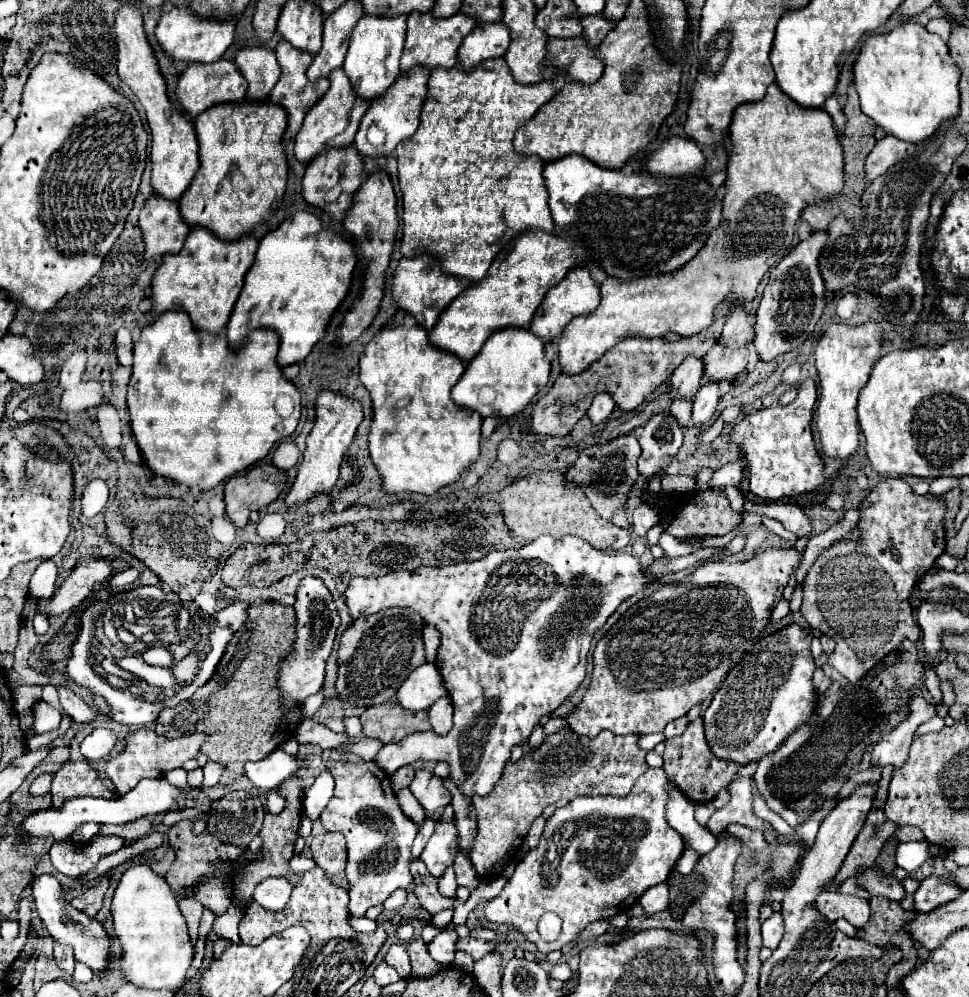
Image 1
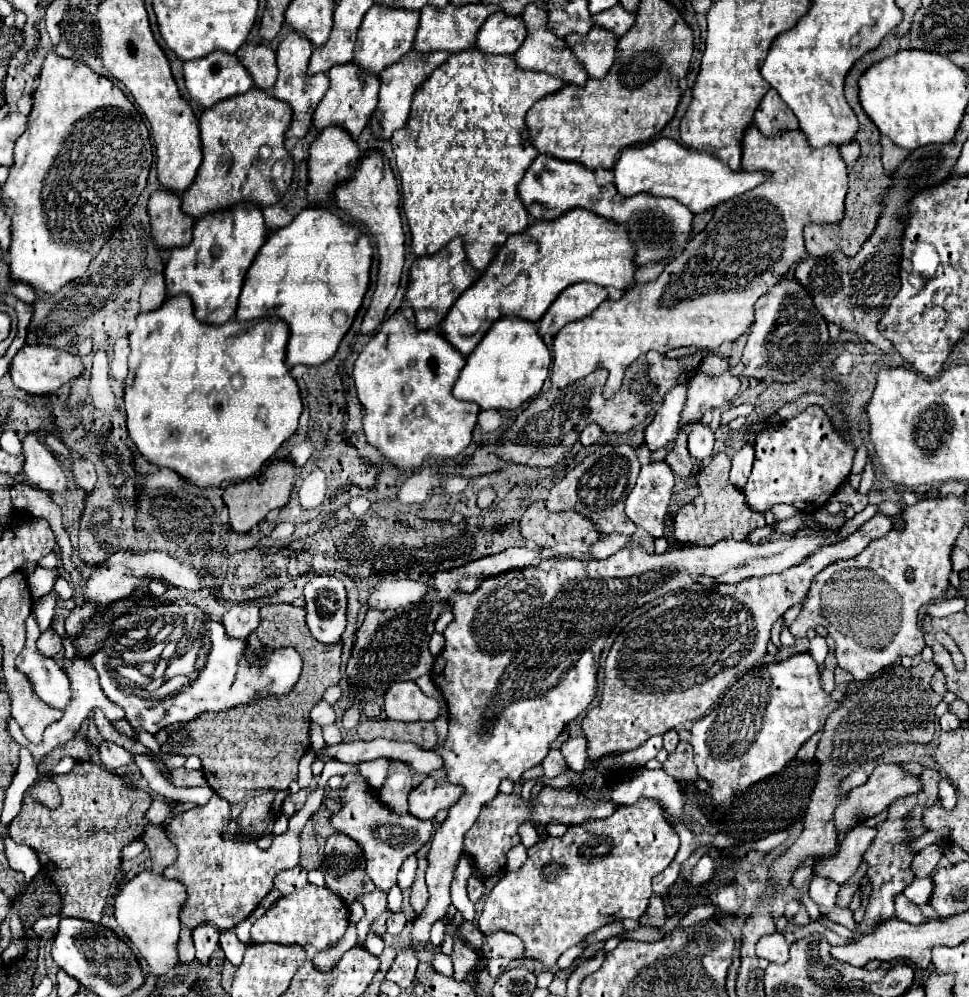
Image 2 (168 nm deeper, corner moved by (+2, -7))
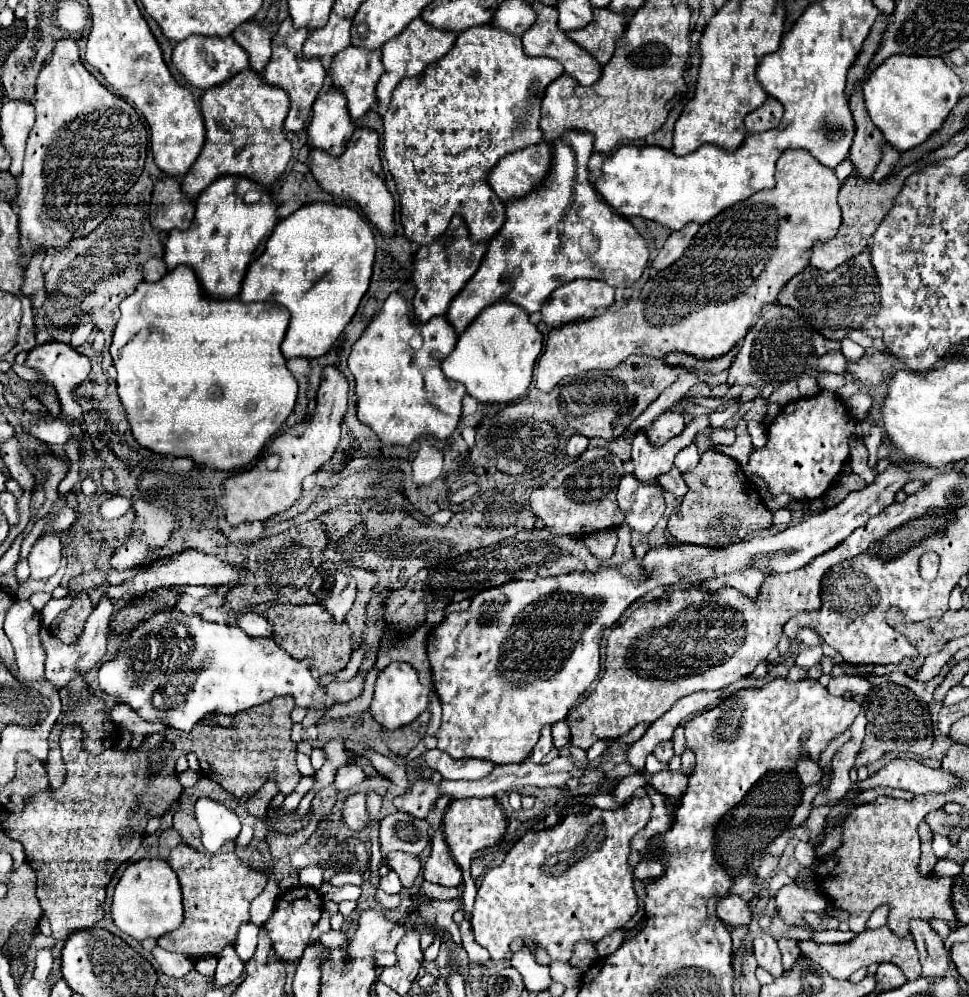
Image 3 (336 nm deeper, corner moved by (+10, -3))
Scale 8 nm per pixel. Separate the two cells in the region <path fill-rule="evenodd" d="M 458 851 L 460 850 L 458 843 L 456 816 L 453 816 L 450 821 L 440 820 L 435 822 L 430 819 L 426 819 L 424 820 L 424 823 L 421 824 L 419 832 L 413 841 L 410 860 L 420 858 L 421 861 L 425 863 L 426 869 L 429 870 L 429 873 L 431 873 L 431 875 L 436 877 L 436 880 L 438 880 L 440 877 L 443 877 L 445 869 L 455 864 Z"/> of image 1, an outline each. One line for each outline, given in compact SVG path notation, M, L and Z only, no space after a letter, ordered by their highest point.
M456 816L450 821L436 821L427 846L422 849L420 859L429 873L438 880L445 869L455 864L459 850Z
M430 819L424 820L424 823L421 824L419 832L415 836L413 845L411 847L410 860L420 858L422 849L425 849L425 846L427 846L427 843L433 834L434 825L435 821Z

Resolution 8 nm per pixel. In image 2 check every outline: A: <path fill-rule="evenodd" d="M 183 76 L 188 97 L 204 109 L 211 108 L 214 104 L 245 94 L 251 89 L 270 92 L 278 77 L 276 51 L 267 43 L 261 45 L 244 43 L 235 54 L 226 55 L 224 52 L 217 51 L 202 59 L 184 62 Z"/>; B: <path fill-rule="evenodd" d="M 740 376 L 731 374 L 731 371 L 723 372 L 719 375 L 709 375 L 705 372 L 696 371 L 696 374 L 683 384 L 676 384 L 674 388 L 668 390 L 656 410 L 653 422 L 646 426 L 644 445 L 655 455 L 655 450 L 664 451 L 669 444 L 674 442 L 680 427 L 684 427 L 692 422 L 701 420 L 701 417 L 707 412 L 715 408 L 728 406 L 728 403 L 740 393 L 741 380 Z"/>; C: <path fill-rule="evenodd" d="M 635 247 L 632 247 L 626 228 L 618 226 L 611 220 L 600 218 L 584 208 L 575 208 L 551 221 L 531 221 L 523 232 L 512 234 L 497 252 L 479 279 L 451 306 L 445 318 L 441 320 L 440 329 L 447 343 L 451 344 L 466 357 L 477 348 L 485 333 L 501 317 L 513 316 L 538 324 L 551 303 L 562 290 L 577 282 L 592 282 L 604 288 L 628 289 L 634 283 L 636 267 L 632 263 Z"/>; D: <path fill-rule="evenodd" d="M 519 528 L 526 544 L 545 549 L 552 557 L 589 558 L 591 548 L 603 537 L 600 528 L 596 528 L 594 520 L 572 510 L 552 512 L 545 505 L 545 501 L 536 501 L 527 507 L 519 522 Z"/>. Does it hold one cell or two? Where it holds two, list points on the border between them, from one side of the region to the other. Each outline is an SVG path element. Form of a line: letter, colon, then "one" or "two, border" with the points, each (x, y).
A: two, border (236, 54), (238, 61), (250, 76), (254, 88)
B: two, border (687, 382), (686, 399), (681, 413), (681, 419), (685, 425)
C: one
D: one

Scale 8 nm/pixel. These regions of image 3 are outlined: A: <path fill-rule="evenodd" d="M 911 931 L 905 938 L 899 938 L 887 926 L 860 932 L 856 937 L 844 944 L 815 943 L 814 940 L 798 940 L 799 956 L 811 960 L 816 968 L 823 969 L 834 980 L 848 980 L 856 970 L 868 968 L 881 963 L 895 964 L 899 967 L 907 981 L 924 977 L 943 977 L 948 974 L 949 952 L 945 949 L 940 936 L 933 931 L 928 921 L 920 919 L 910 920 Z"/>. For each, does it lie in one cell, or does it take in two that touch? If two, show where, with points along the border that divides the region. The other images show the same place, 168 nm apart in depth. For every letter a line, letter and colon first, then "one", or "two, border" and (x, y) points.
A: two, border (911, 934), (918, 951), (921, 975)

